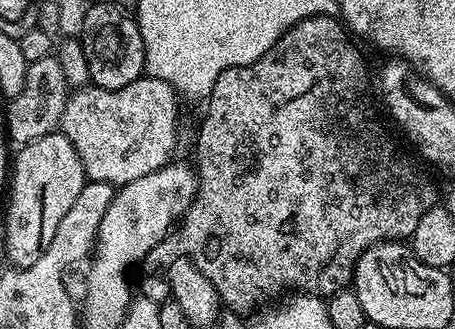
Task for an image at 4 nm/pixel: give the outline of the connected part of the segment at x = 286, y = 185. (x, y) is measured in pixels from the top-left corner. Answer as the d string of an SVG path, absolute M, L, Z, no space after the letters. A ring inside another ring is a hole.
M334 16L307 17L296 23L287 33L283 33L283 37L279 37L279 41L275 41L273 48L263 57L259 57L259 61L242 67L229 67L223 73L219 73L219 81L215 81L213 92L207 96L209 108L205 111L205 120L202 121L201 128L197 131L197 163L195 162L197 195L176 228L177 236L175 236L175 231L167 245L151 249L147 256L147 263L153 267L159 266L160 263L168 265L173 262L175 257L184 256L194 263L196 269L199 269L204 277L207 277L220 295L220 302L226 308L229 306L233 311L250 310L249 312L252 312L254 310L252 307L268 291L281 291L284 287L290 287L290 292L293 293L322 297L333 295L336 291L346 290L353 277L353 267L356 265L358 257L367 248L386 241L405 241L413 236L415 225L419 225L419 217L423 217L423 213L427 213L427 209L431 209L438 202L439 191L437 195L436 189L429 184L428 177L397 148L396 141L385 132L385 127L381 124L371 103L372 99L375 99L375 95L374 92L373 95L369 92L369 75L365 72L365 63L361 60L360 53L353 48L352 41L354 42L350 32ZM329 153L335 157L333 165L337 165L337 167L341 167L341 165L345 167L345 155L347 155L347 165L349 165L349 155L351 155L351 163L357 169L355 173L361 173L359 187L357 187L359 189L357 193L365 195L359 199L361 215L349 215L349 211L339 211L339 215L335 215L335 211L327 209L323 205L323 201L319 201L315 195L311 197L305 193L303 183L307 181L307 175L309 175L309 179L317 179L317 177L311 177L313 173L317 173L315 165L321 163L323 159L329 159Z

